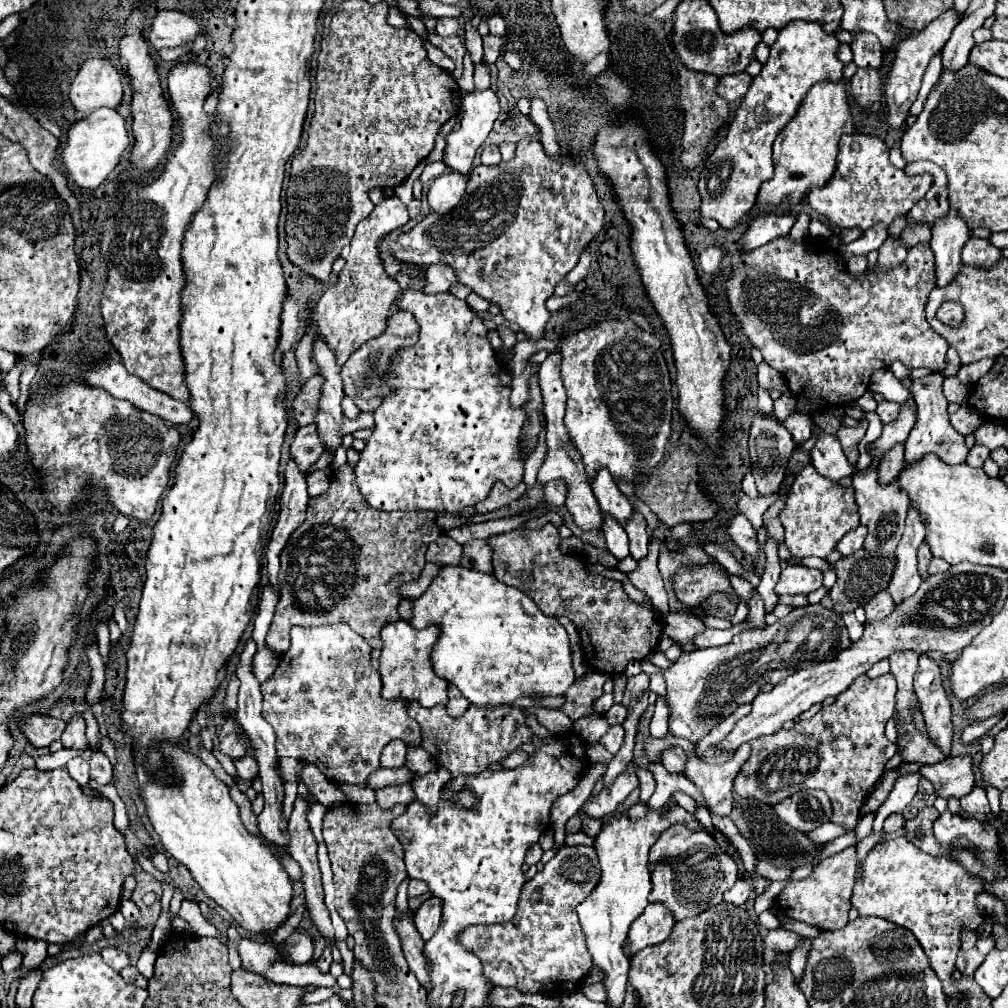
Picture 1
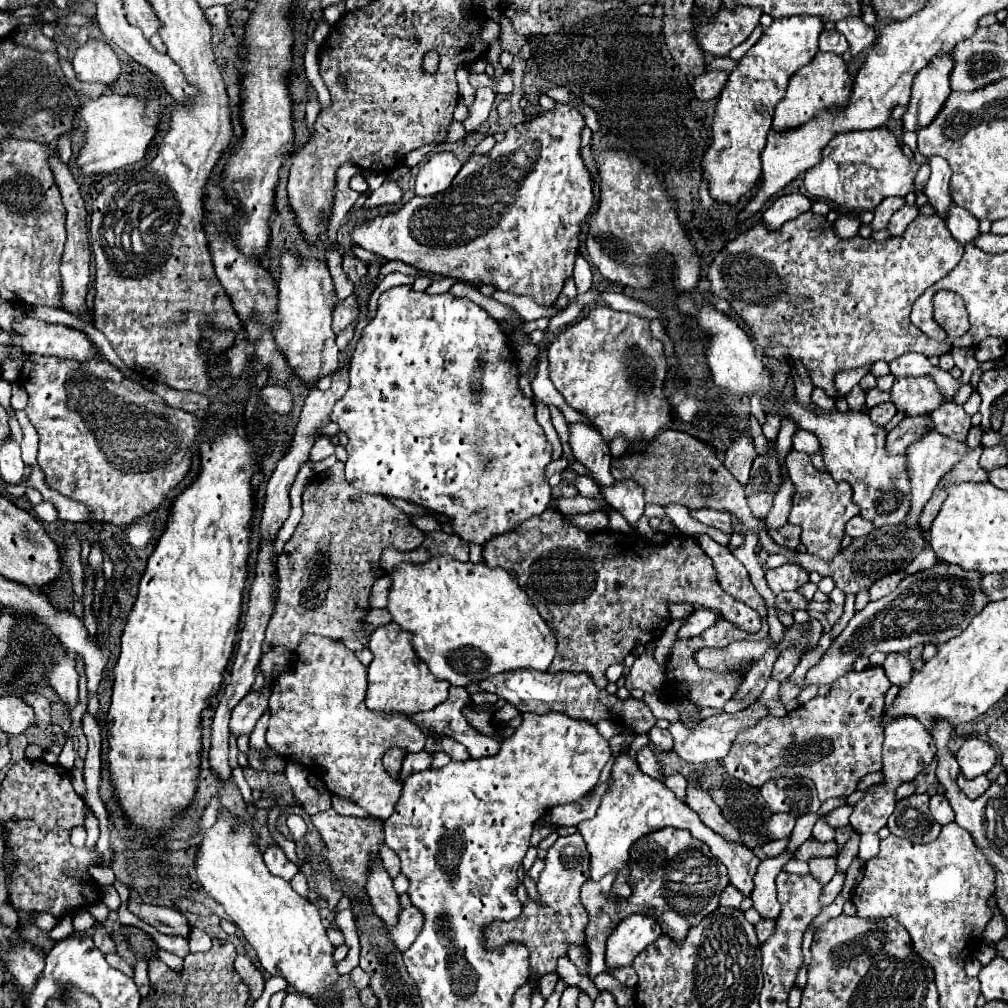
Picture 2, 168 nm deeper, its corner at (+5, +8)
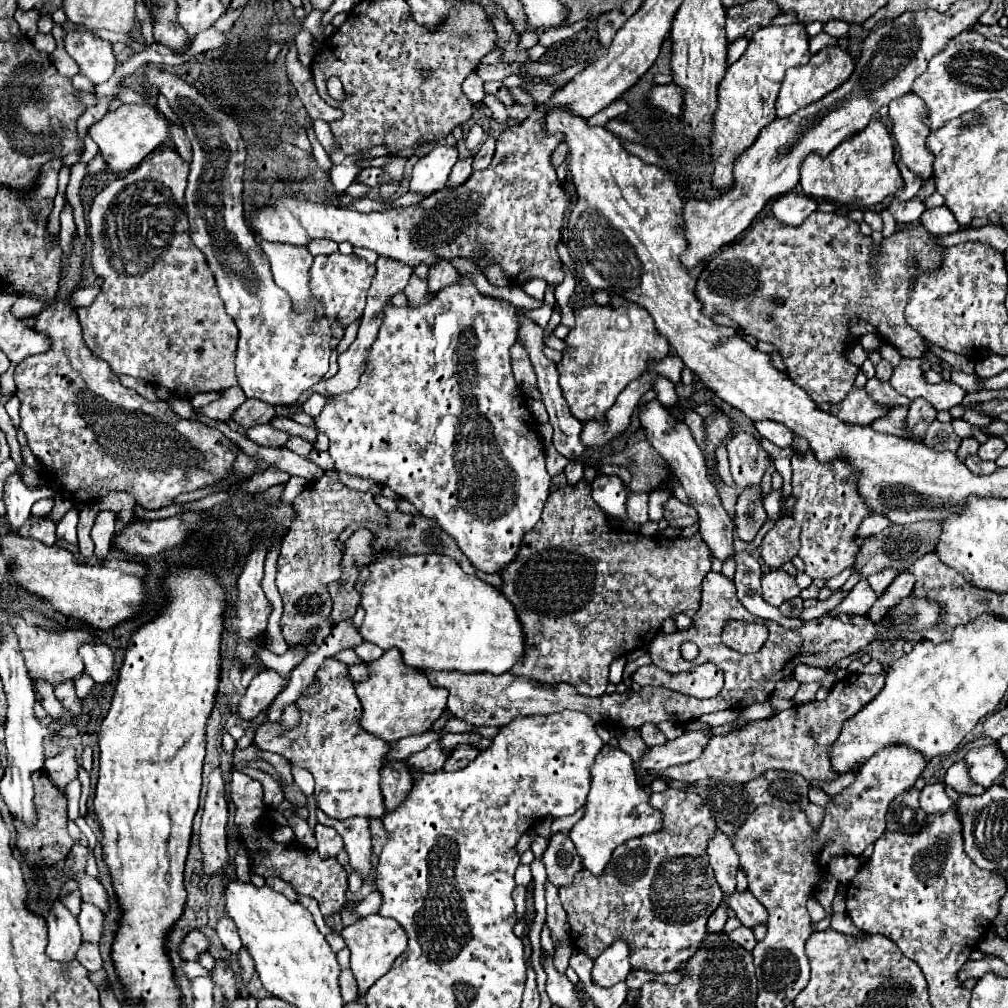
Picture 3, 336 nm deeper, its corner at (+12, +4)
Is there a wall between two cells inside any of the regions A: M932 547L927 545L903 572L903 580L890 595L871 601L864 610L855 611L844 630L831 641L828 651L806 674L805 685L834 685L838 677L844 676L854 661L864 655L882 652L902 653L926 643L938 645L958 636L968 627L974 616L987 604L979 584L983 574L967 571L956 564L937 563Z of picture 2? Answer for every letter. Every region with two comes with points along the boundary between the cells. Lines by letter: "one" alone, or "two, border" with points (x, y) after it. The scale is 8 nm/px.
A: two, border (937, 563), (915, 573), (903, 574)

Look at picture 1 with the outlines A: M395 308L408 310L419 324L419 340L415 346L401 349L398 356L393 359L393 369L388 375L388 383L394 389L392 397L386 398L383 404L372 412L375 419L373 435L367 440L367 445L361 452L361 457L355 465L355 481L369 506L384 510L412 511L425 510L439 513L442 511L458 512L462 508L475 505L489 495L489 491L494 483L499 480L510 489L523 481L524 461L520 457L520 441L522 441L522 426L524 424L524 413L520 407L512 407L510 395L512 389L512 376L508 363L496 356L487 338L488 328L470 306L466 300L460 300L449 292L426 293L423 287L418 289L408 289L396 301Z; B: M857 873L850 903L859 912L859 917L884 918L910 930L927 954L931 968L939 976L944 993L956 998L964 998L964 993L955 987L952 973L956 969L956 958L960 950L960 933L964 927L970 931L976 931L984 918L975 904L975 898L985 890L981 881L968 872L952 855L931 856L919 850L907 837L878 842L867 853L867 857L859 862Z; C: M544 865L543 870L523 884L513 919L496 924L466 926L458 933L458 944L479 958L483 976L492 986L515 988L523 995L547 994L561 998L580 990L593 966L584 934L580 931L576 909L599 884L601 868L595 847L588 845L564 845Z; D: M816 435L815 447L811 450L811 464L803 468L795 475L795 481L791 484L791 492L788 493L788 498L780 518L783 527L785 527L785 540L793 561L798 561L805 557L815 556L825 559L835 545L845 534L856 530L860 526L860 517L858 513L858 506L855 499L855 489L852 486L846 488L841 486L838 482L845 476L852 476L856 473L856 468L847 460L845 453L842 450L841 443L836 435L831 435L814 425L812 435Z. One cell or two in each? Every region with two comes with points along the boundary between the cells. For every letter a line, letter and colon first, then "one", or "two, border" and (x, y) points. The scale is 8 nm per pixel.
A: one
B: one
C: one
D: two, border (811, 463), (820, 473), (837, 482)

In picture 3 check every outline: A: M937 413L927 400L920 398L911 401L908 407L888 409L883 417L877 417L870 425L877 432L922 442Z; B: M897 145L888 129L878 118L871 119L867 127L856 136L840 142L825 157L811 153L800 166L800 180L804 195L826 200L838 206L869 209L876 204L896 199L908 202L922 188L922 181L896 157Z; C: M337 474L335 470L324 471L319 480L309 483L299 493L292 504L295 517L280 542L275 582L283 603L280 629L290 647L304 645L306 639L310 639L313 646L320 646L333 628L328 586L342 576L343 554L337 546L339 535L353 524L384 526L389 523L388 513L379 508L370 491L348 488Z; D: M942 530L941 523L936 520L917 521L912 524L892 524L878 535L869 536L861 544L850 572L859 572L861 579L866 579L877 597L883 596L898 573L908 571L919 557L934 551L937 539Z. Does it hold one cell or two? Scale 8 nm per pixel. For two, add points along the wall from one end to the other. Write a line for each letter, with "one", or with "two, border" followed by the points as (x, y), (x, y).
A: two, border (908, 407), (904, 418), (904, 428), (907, 437)
B: two, border (897, 158), (895, 163), (903, 184), (891, 198)
C: one
D: two, border (898, 572), (893, 568), (886, 567), (865, 578)

